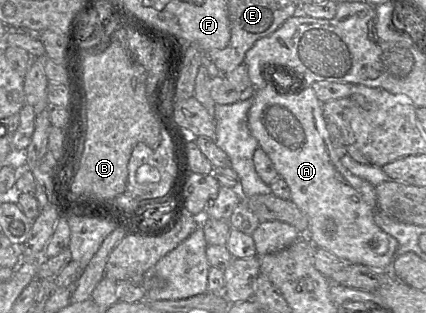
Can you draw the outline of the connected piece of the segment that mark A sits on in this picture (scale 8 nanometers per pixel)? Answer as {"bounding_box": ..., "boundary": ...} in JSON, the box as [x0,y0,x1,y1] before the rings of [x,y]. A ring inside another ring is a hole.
{"bounding_box":[248,70,398,271],"boundary":[[[269,70],[265,74],[264,71],[263,79],[265,86],[257,89],[252,97],[248,126],[259,147],[271,159],[279,177],[288,184],[290,200],[306,216],[307,238],[315,247],[329,251],[345,263],[364,265],[376,271],[388,271],[395,259],[398,242],[379,228],[374,221],[377,212],[375,186],[352,174],[342,165],[341,159],[336,154],[323,115],[323,103],[319,101],[311,86],[298,88],[296,80],[289,72]]]}

